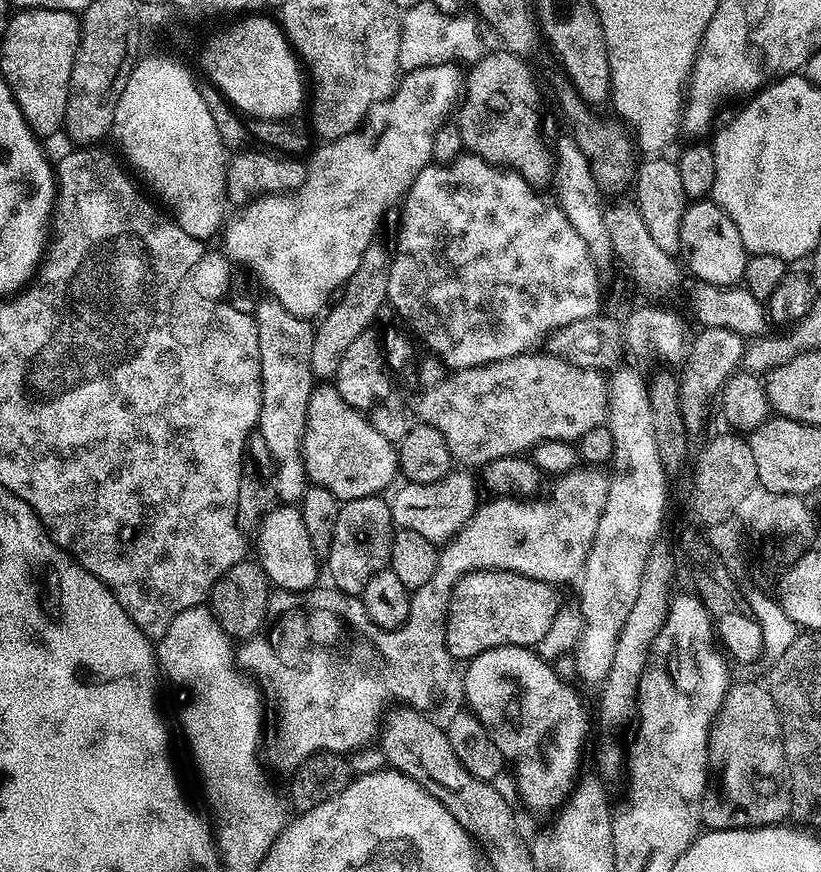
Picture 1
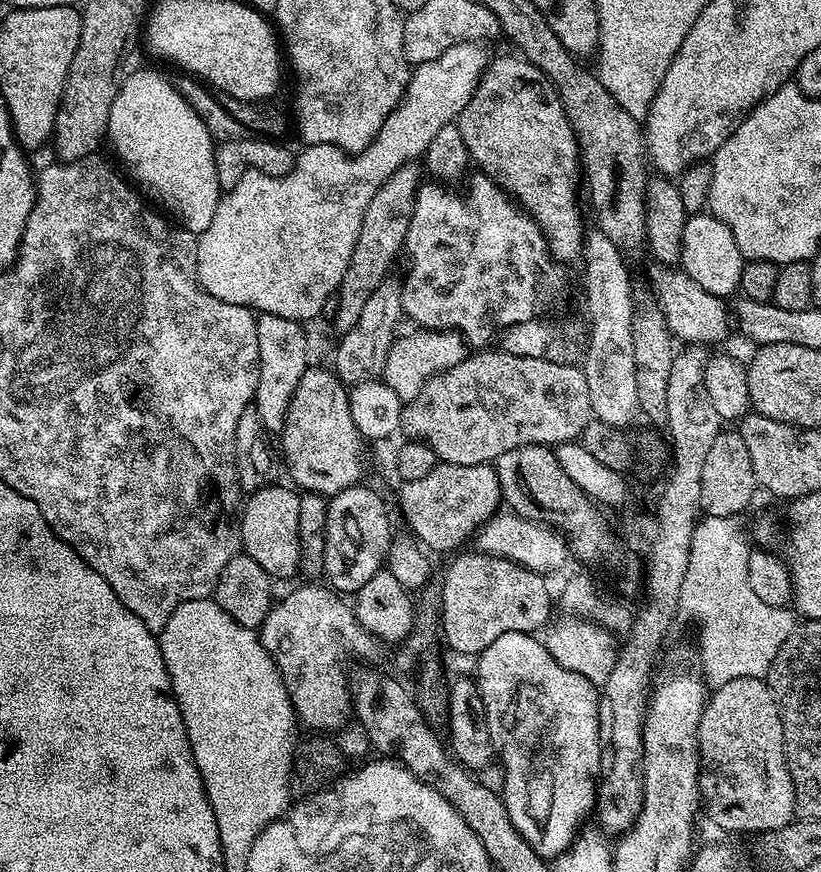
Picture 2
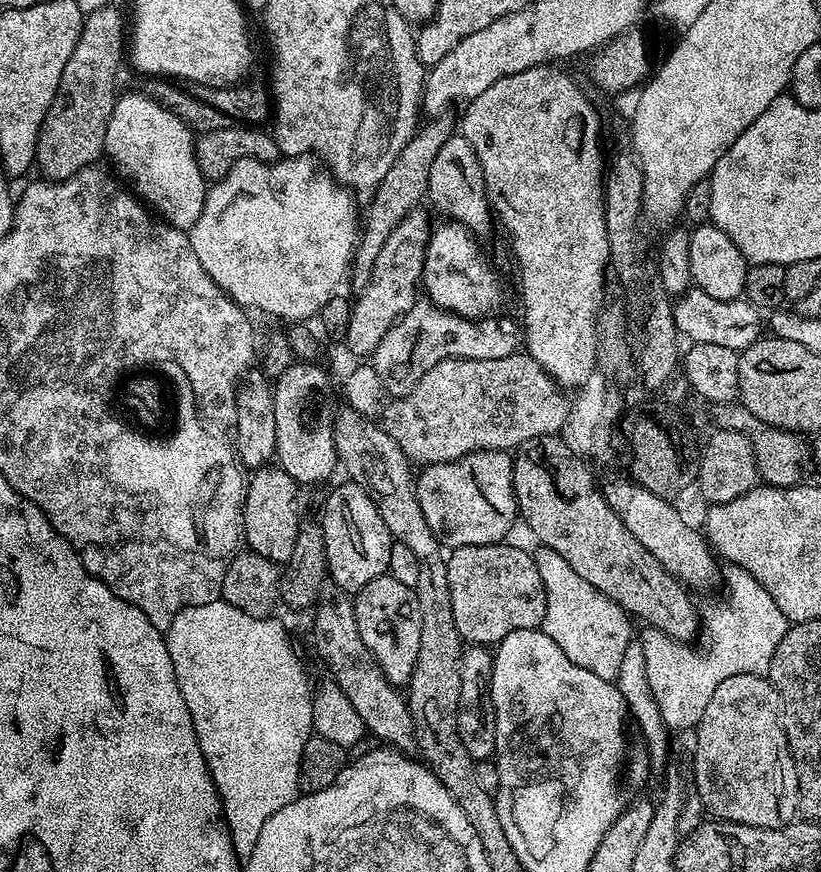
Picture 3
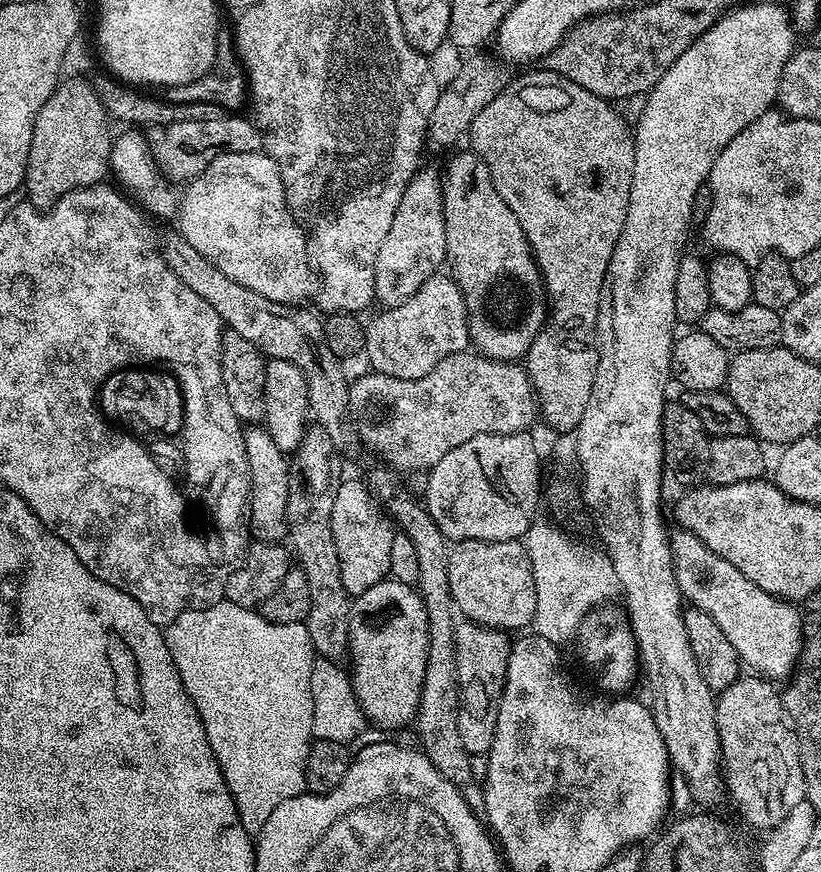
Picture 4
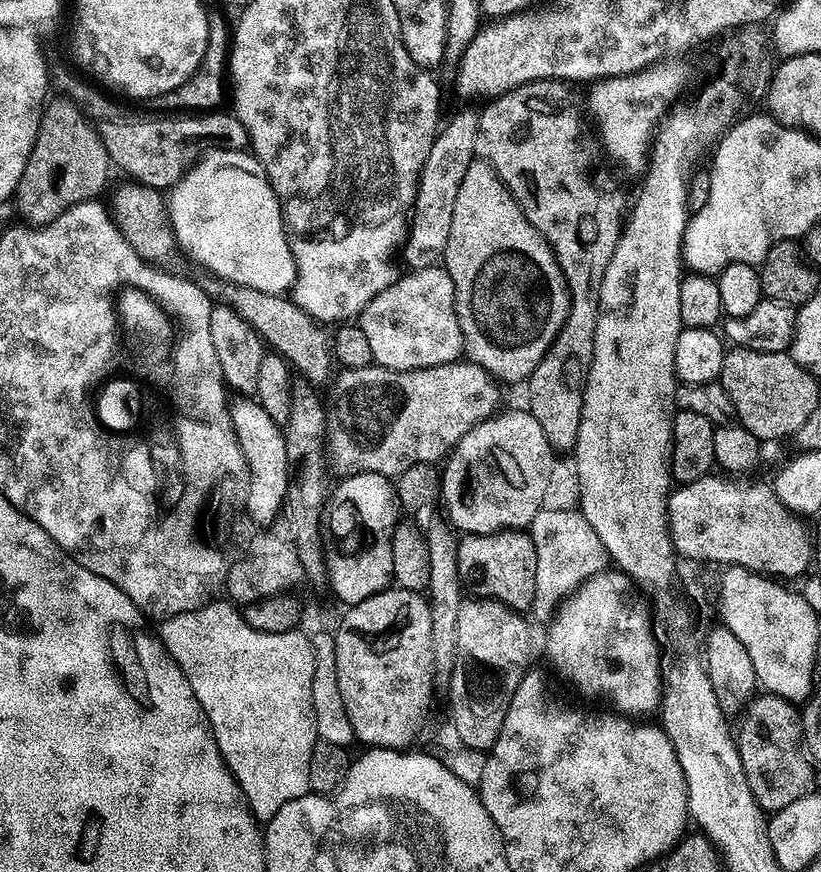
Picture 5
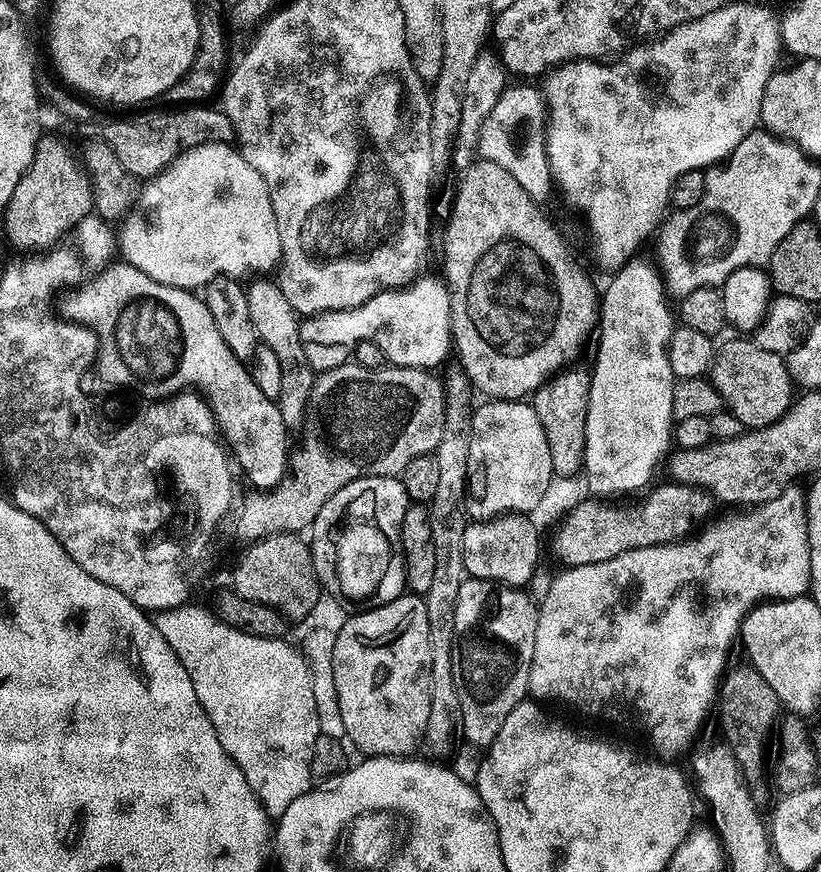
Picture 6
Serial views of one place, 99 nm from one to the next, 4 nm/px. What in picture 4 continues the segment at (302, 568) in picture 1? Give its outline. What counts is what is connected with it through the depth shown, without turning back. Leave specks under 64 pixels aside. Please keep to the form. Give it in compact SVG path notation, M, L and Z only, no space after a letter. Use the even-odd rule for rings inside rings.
M267 427L244 428L244 457L248 463L247 483L252 484L252 497L248 500L246 516L252 519L252 532L257 541L280 542L287 537L288 519L286 500L290 498L290 460L285 452L274 446Z

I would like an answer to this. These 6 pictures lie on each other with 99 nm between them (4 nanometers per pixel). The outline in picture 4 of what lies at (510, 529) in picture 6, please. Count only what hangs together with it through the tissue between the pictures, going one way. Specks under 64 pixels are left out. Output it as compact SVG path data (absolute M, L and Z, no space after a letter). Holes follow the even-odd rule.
M458 540L451 545L448 553L448 577L450 594L456 603L457 613L465 621L485 624L487 628L513 630L527 629L535 614L534 575L525 545L520 540L486 542L485 540Z

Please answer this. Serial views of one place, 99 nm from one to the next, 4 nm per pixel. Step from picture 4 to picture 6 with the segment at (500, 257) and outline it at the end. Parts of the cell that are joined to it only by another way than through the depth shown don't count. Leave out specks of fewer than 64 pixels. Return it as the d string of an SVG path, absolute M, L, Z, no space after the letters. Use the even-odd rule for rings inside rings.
M483 158L463 169L461 176L464 177L456 188L456 196L451 197L452 212L446 217L448 229L444 232L444 272L442 271L450 293L454 352L455 355L460 355L459 367L468 375L468 380L477 393L485 392L485 397L494 400L523 401L561 369L571 365L568 363L579 354L588 335L597 331L598 288L596 292L591 278L576 265L559 230L544 217L544 212L540 209L543 207L530 194L526 194L522 186L518 186L518 178L502 170L502 166ZM506 236L516 236L516 244L506 244ZM498 238L504 238L504 258L508 262L504 274L498 274L498 270L470 274L478 254Z

